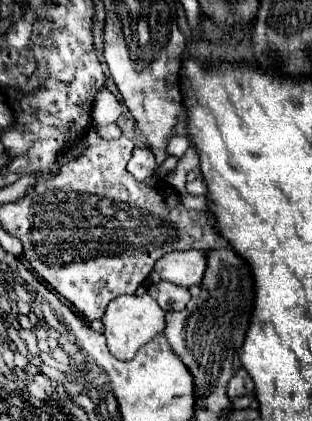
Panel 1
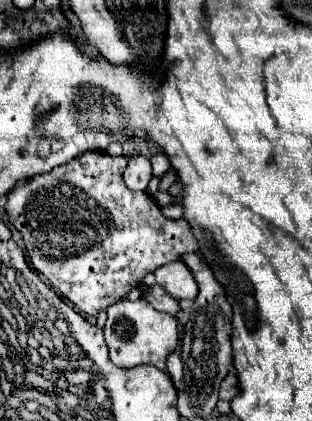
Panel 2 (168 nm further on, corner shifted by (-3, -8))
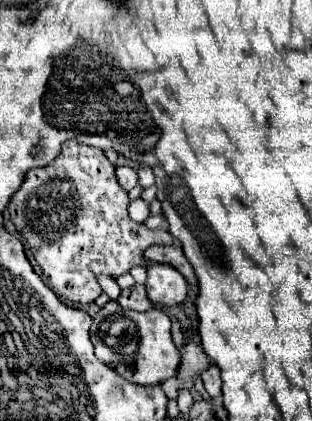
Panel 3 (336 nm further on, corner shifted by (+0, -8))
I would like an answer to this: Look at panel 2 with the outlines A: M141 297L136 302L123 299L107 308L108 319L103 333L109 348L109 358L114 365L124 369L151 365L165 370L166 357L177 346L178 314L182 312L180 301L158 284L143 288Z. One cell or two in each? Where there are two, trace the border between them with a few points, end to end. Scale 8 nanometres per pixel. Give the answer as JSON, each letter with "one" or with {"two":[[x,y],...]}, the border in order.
{"A":{"two":[[142,299],[159,311],[177,317]]}}

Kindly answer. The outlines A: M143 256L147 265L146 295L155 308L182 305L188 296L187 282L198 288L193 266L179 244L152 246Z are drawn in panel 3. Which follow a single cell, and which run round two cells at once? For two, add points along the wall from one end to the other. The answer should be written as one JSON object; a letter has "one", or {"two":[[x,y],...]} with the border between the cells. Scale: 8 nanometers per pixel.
{"A":{"two":[[147,266],[151,262],[169,264],[185,278],[186,282]]}}

